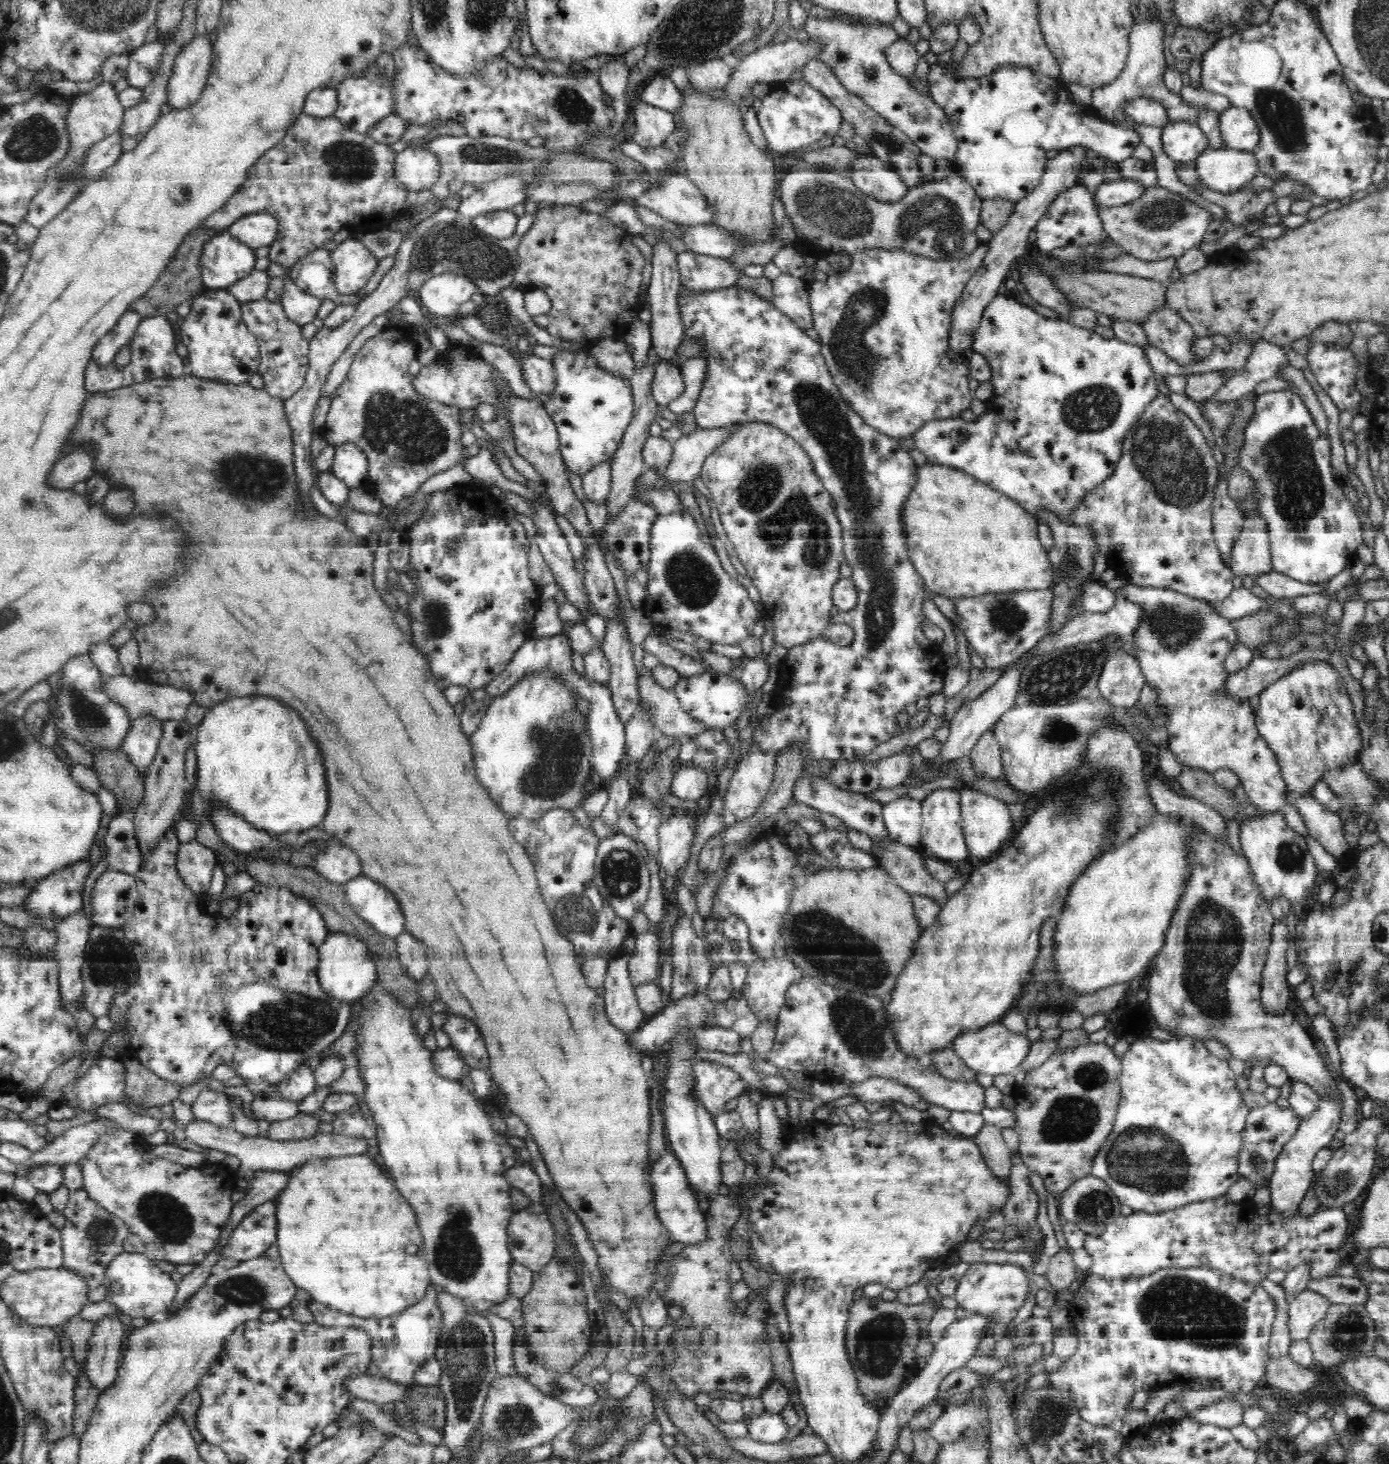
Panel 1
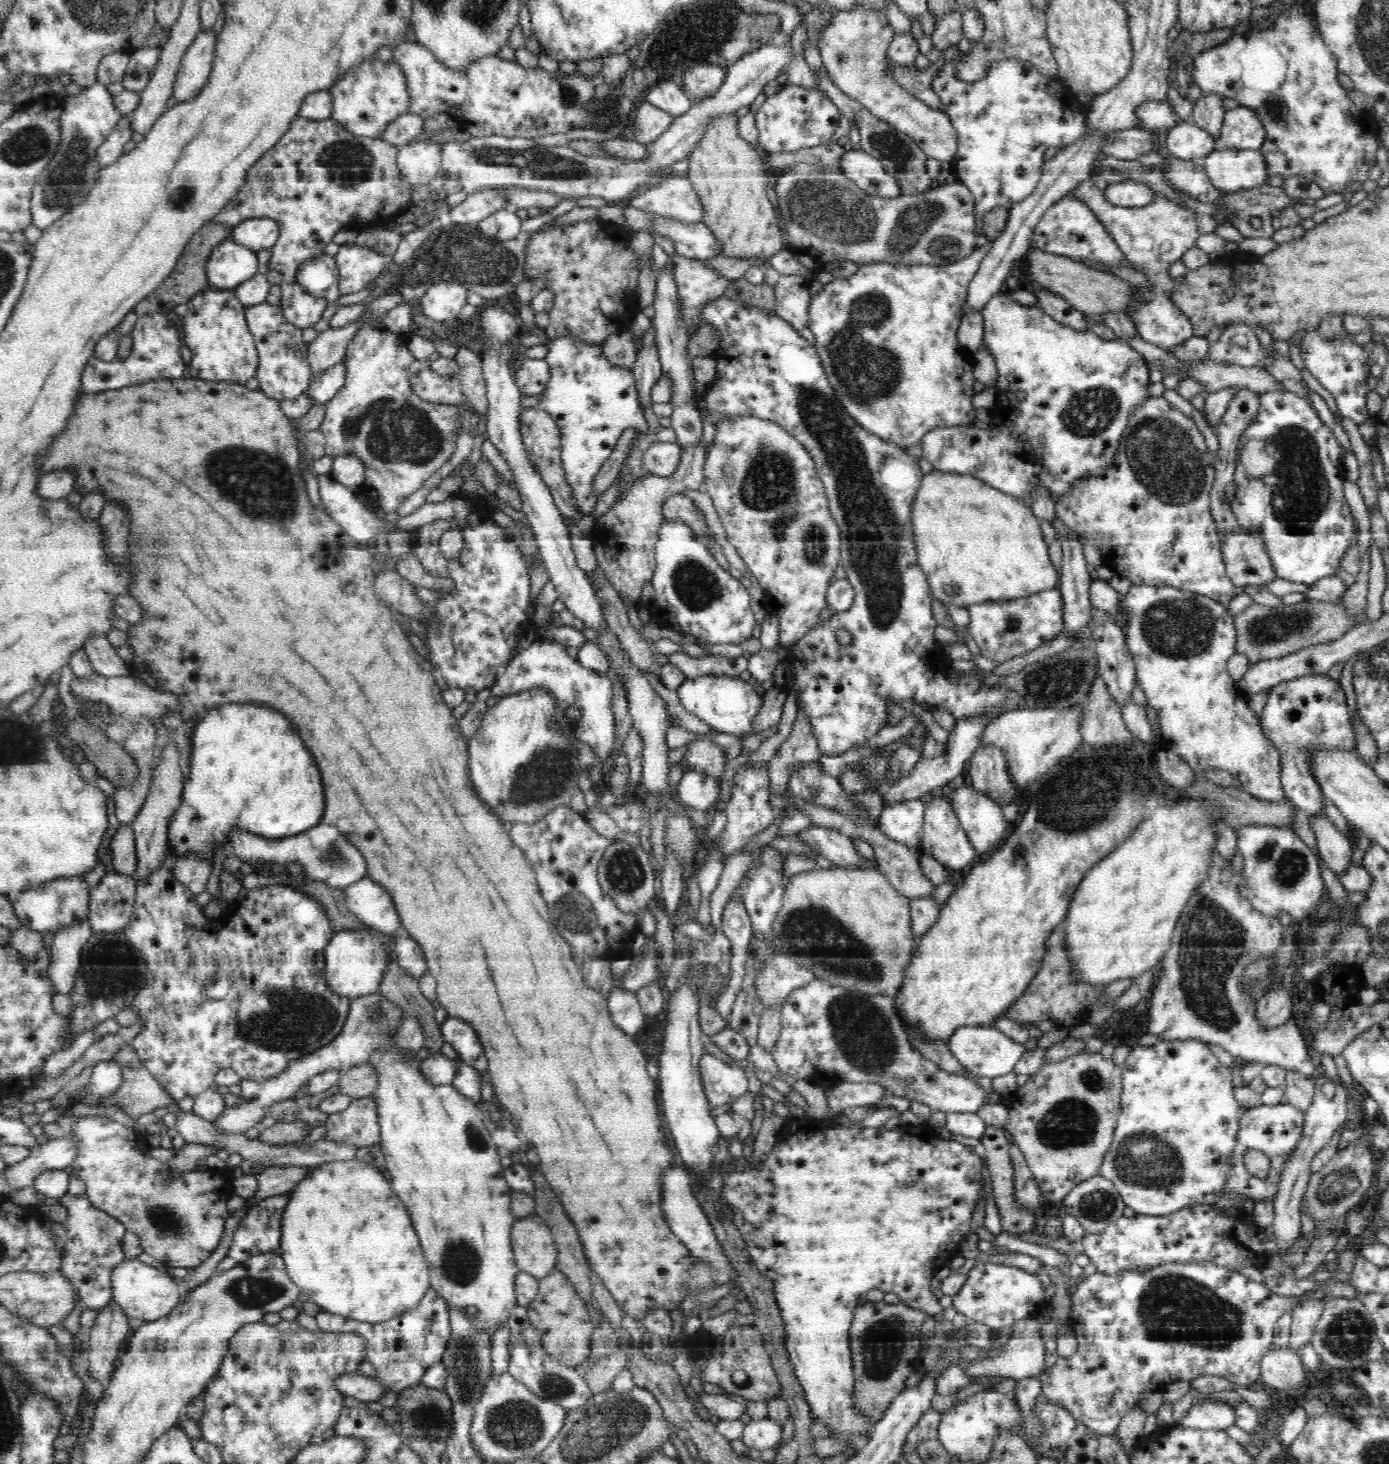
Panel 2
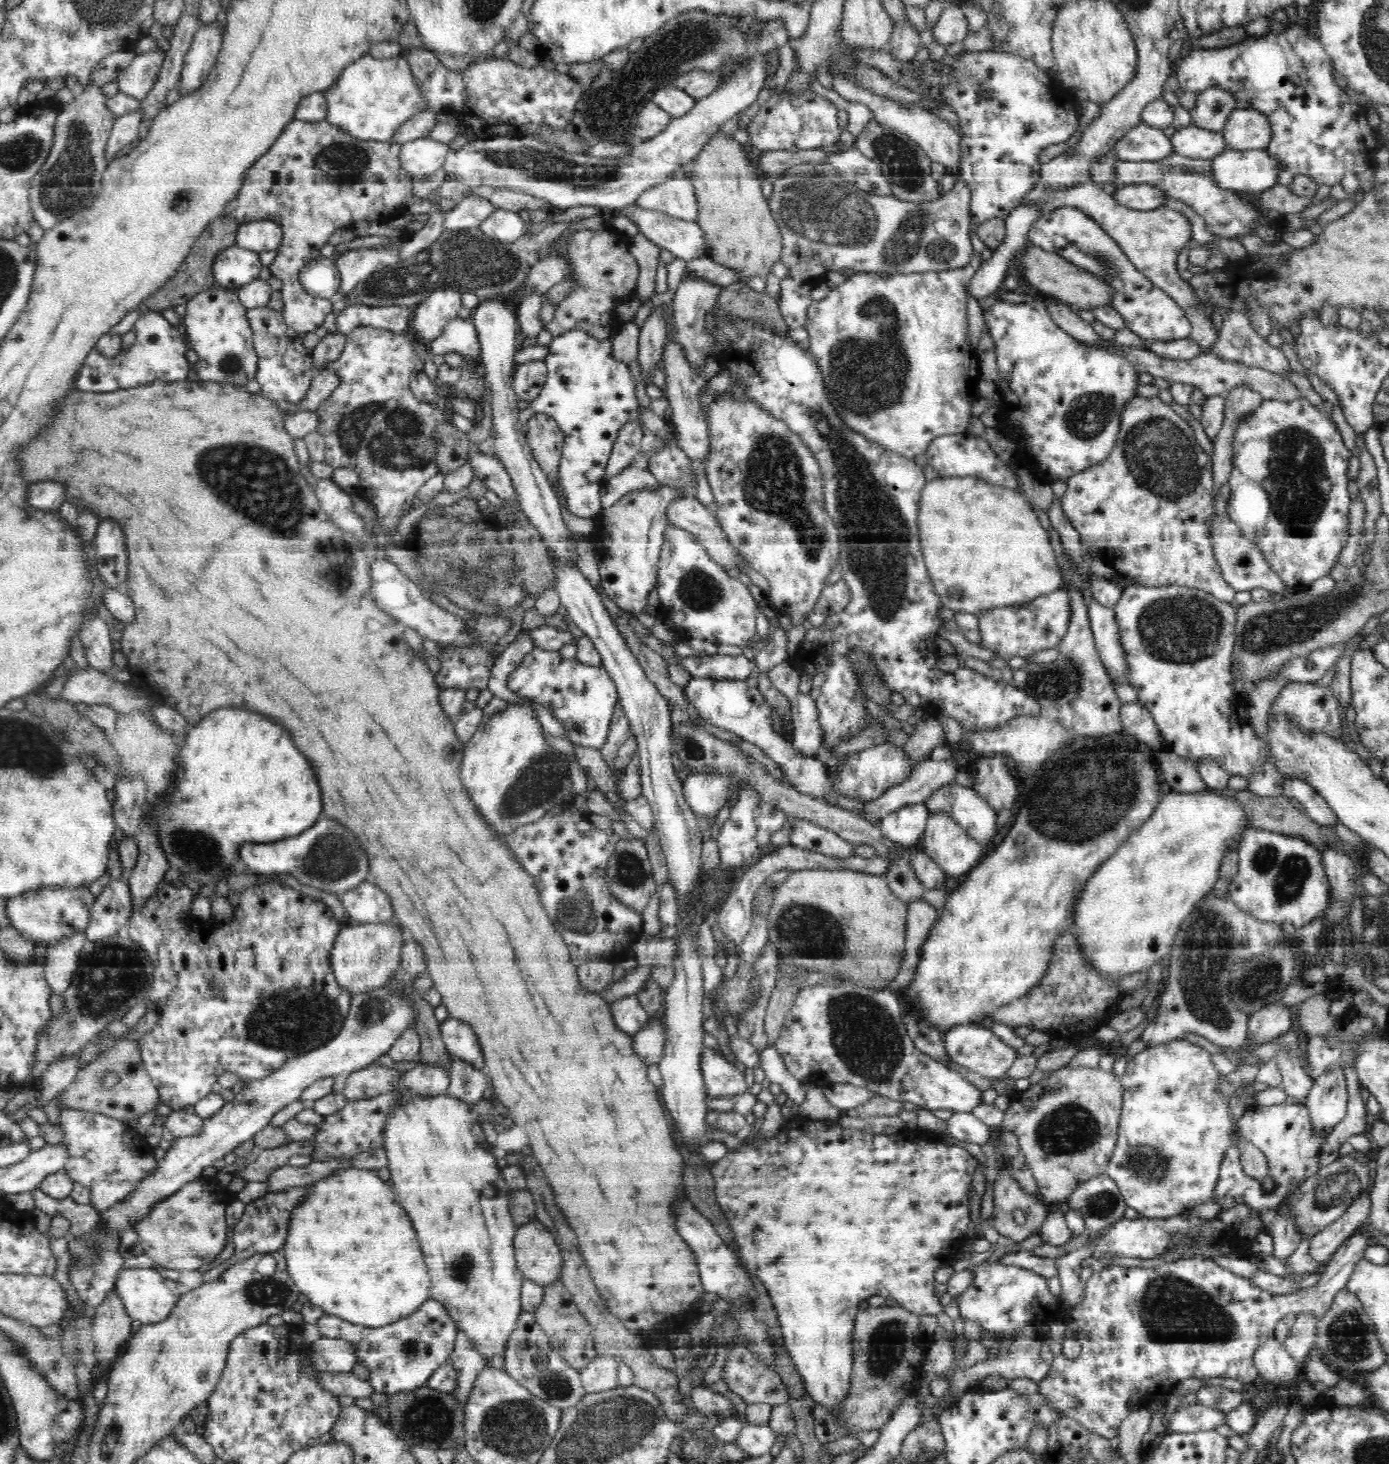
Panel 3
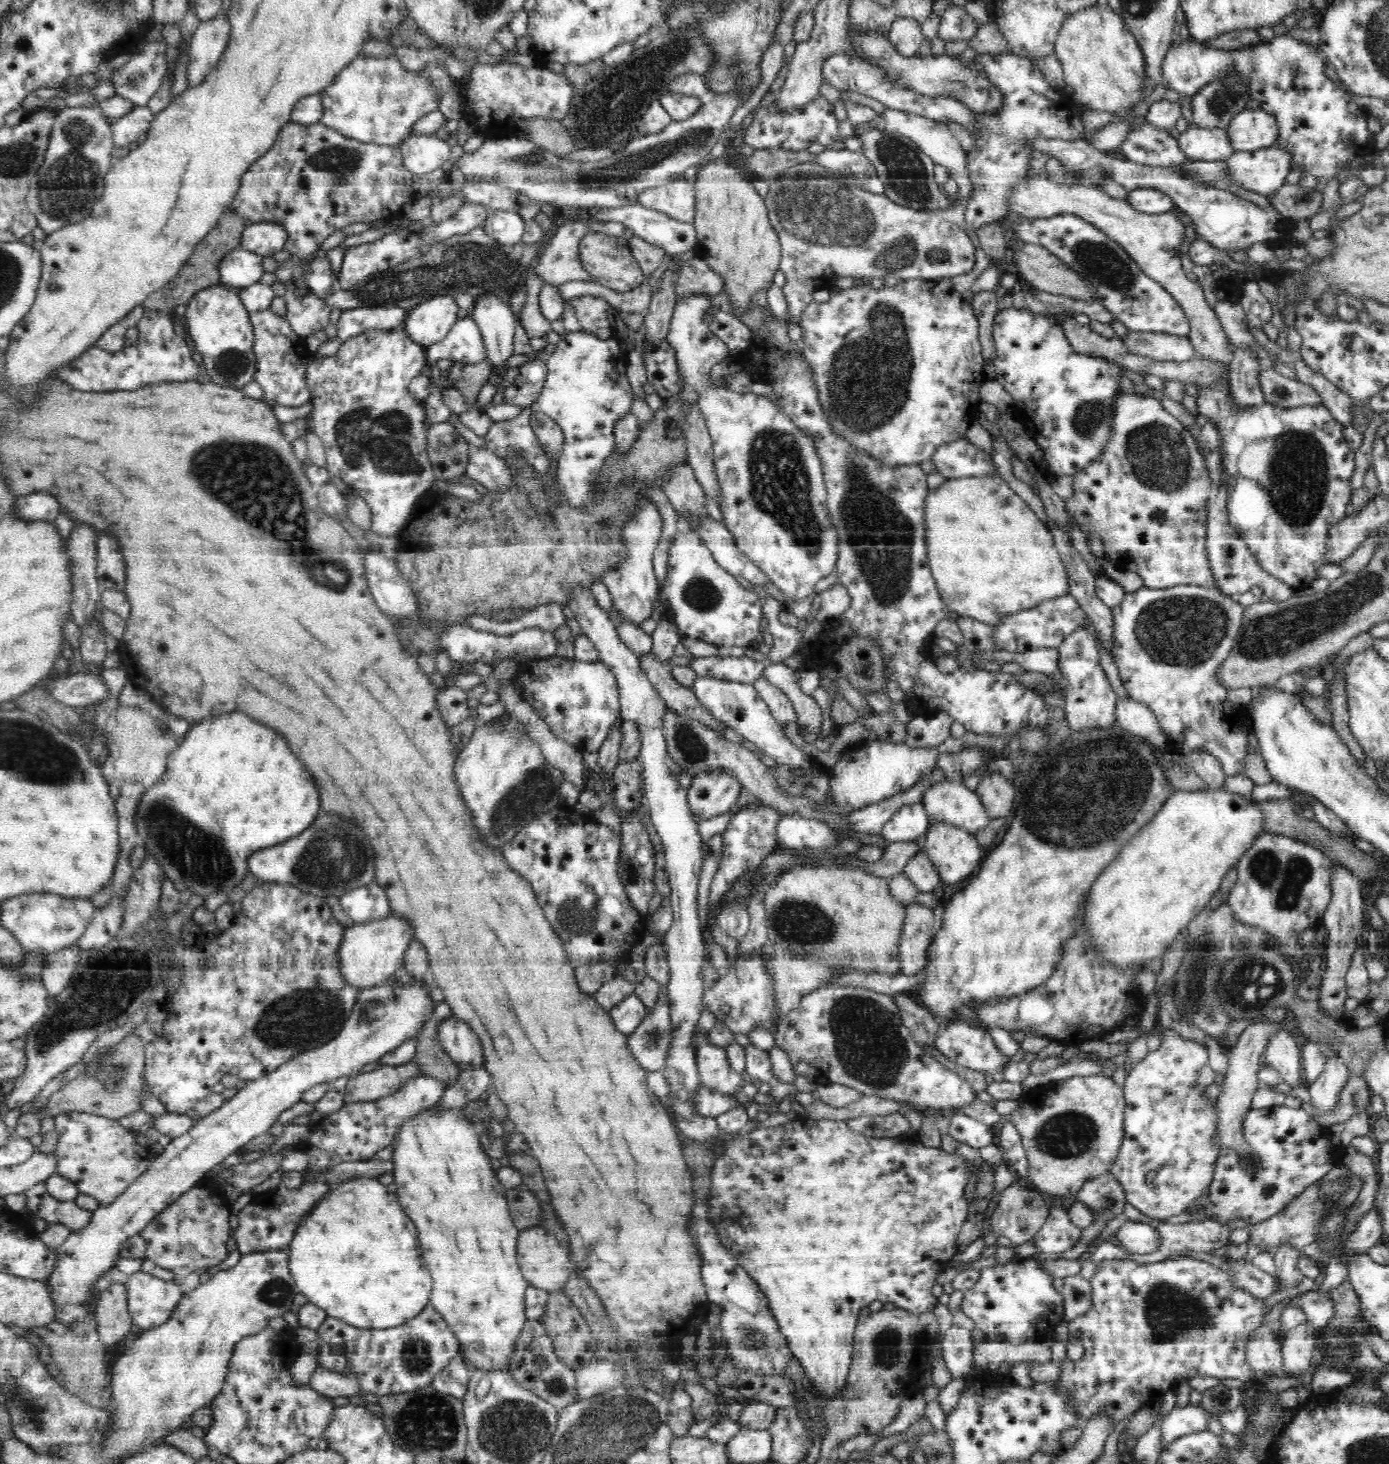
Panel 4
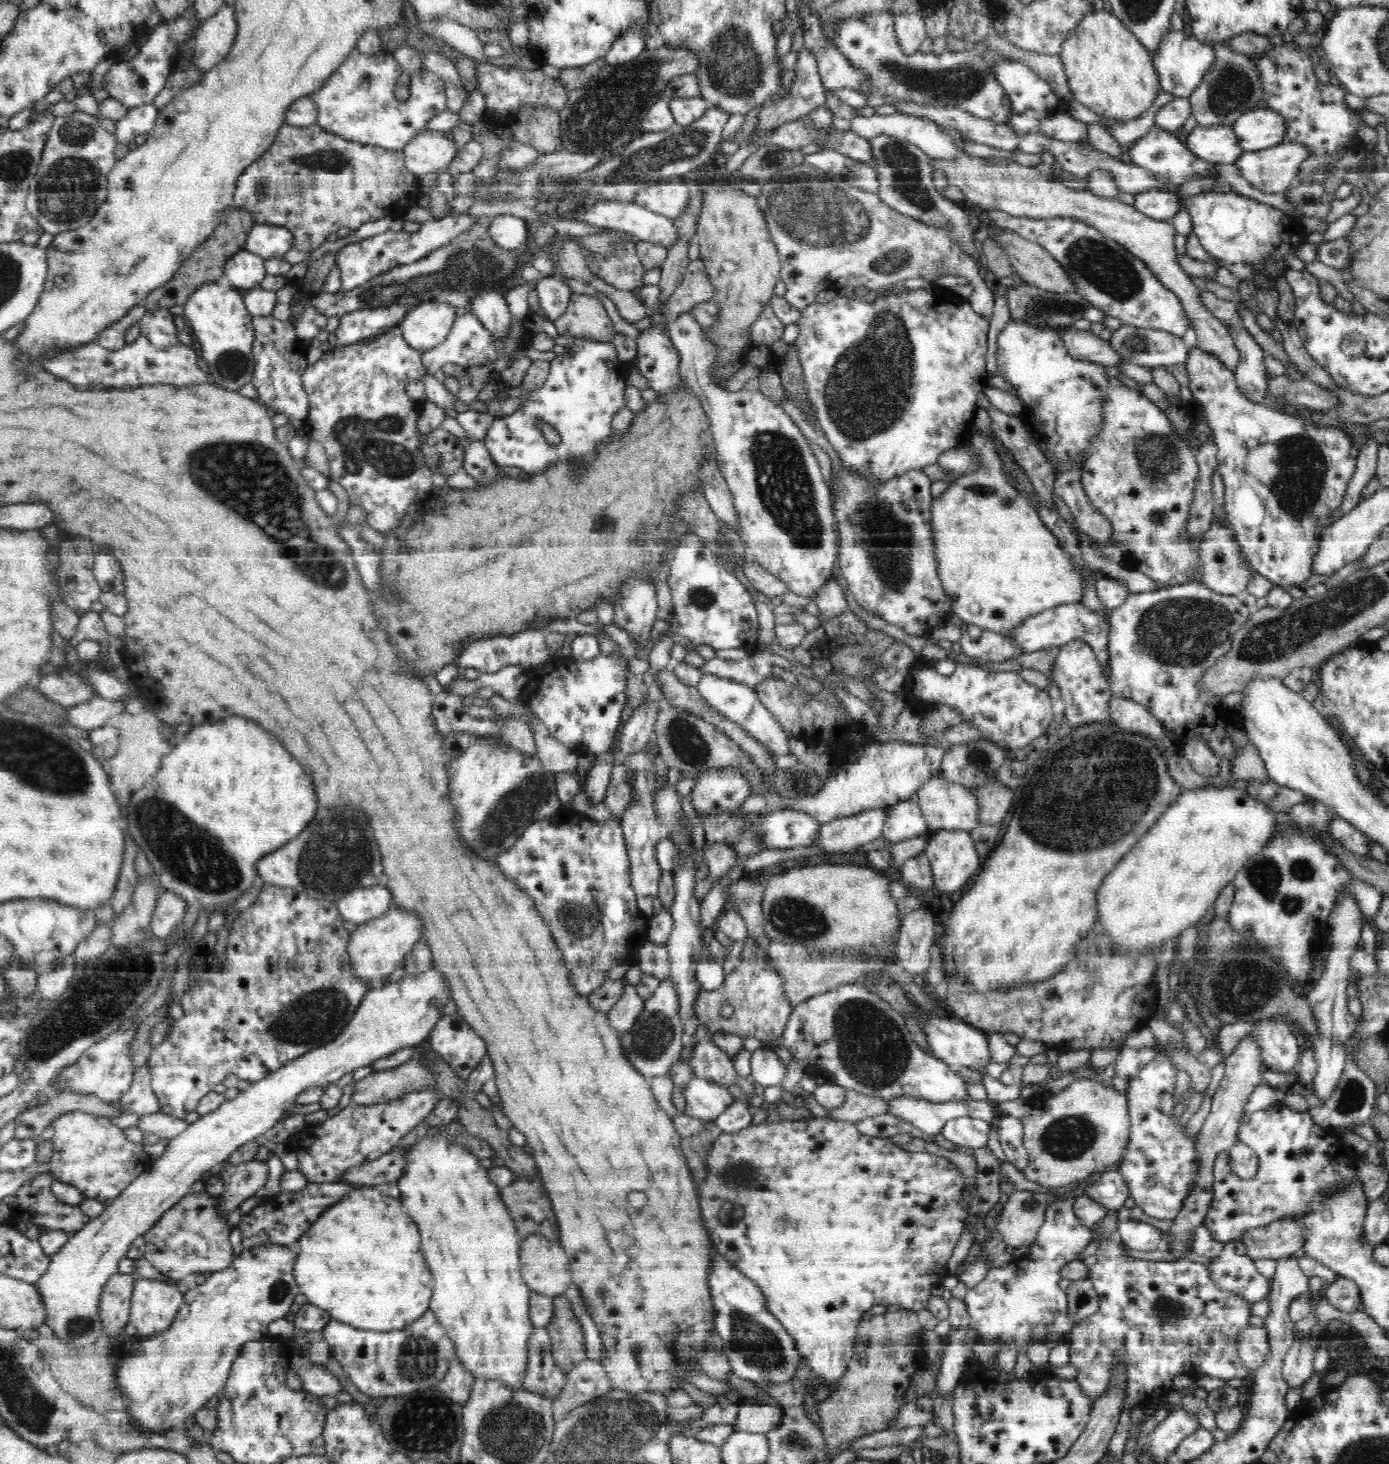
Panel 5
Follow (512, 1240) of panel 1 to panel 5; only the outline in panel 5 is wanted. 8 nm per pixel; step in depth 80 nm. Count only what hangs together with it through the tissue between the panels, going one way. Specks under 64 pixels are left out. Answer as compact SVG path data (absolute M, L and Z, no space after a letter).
M533 1234L521 1239L522 1280L535 1293L560 1297L572 1283L571 1260L558 1240Z

